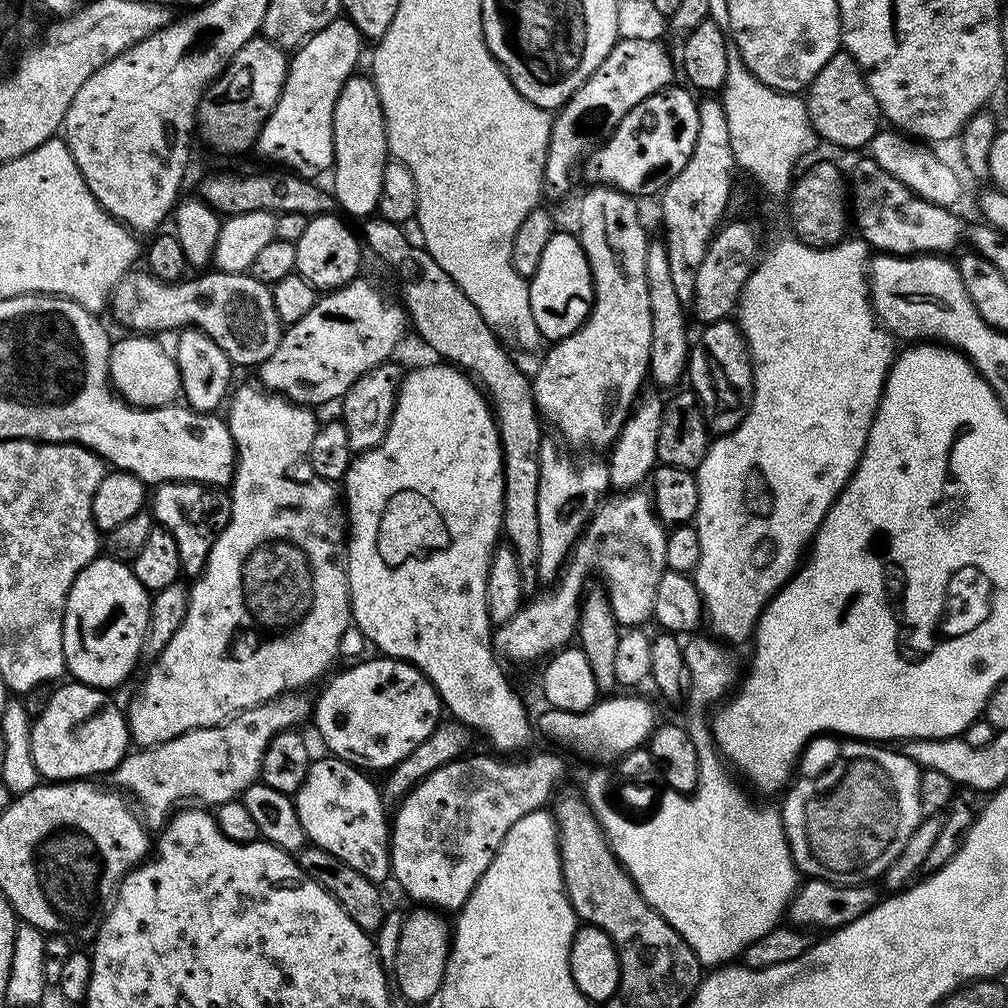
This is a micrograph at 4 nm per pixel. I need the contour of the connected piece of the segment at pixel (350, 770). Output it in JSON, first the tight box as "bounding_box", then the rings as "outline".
{"bounding_box":[294,754,392,882],"outline":[[[324,754],[321,760],[320,757],[313,759],[306,774],[306,782],[302,782],[294,799],[298,818],[302,818],[305,837],[315,847],[334,854],[334,858],[342,858],[342,862],[366,874],[366,878],[384,882],[384,879],[389,879],[392,870],[390,816],[384,813],[385,801],[381,789],[377,785],[375,788],[367,778],[353,764]]]}

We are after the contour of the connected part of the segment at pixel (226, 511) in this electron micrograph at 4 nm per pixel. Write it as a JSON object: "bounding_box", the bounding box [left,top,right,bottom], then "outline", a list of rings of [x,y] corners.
{"bounding_box":[154,482,232,577],"outline":[[[173,482],[161,484],[155,489],[154,520],[163,531],[169,532],[178,542],[180,563],[183,571],[199,577],[208,564],[208,552],[216,545],[216,537],[232,521],[232,497],[223,487],[191,482]]]}

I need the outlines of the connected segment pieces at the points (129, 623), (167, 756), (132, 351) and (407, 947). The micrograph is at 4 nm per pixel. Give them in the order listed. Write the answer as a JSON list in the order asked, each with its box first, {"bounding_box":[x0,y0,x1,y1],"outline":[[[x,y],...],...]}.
[{"bounding_box":[64,559,152,690],"outline":[[[104,559],[93,560],[80,571],[68,596],[68,605],[64,611],[64,662],[73,681],[88,684],[92,688],[113,690],[135,670],[140,660],[144,639],[150,636],[152,605],[148,589],[142,586],[142,582],[138,582],[125,561]]]},{"bounding_box":[110,694,310,830],"outline":[[[285,694],[269,704],[240,712],[224,724],[190,730],[170,742],[136,750],[140,752],[129,751],[111,771],[110,779],[121,793],[135,801],[145,825],[160,830],[174,810],[189,802],[196,806],[219,806],[243,797],[246,789],[257,783],[262,758],[273,738],[279,732],[300,726],[296,724],[302,723],[307,716],[309,719],[310,700],[308,704],[304,694]]]},{"bounding_box":[109,334,181,408],"outline":[[[128,334],[125,340],[116,340],[114,351],[109,361],[110,383],[117,393],[127,403],[138,408],[166,408],[177,403],[181,395],[180,367],[176,364],[176,357],[159,344],[159,339],[148,334]]]},{"bounding_box":[392,910,450,1006],"outline":[[[416,910],[404,920],[404,925],[400,928],[400,937],[396,940],[396,961],[392,968],[396,971],[396,980],[394,976],[394,988],[403,999],[414,1003],[417,1006],[423,1006],[427,1000],[435,1001],[440,994],[440,987],[446,974],[446,962],[448,961],[448,949],[450,947],[450,924],[443,920],[445,917],[436,910]]]}]

